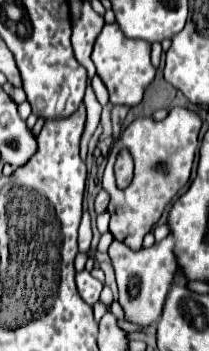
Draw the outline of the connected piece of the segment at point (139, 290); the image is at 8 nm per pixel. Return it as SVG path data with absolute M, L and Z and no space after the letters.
M168 233L166 239L160 243L154 243L150 249L142 247L138 251L132 251L126 247L126 243L112 241L108 255L112 259L112 267L116 271L116 281L118 281L118 291L120 291L120 305L126 311L128 321L138 323L138 325L150 325L154 323L164 307L166 293L170 291L170 285L174 283L174 277L178 273L178 259L174 255L174 235Z

